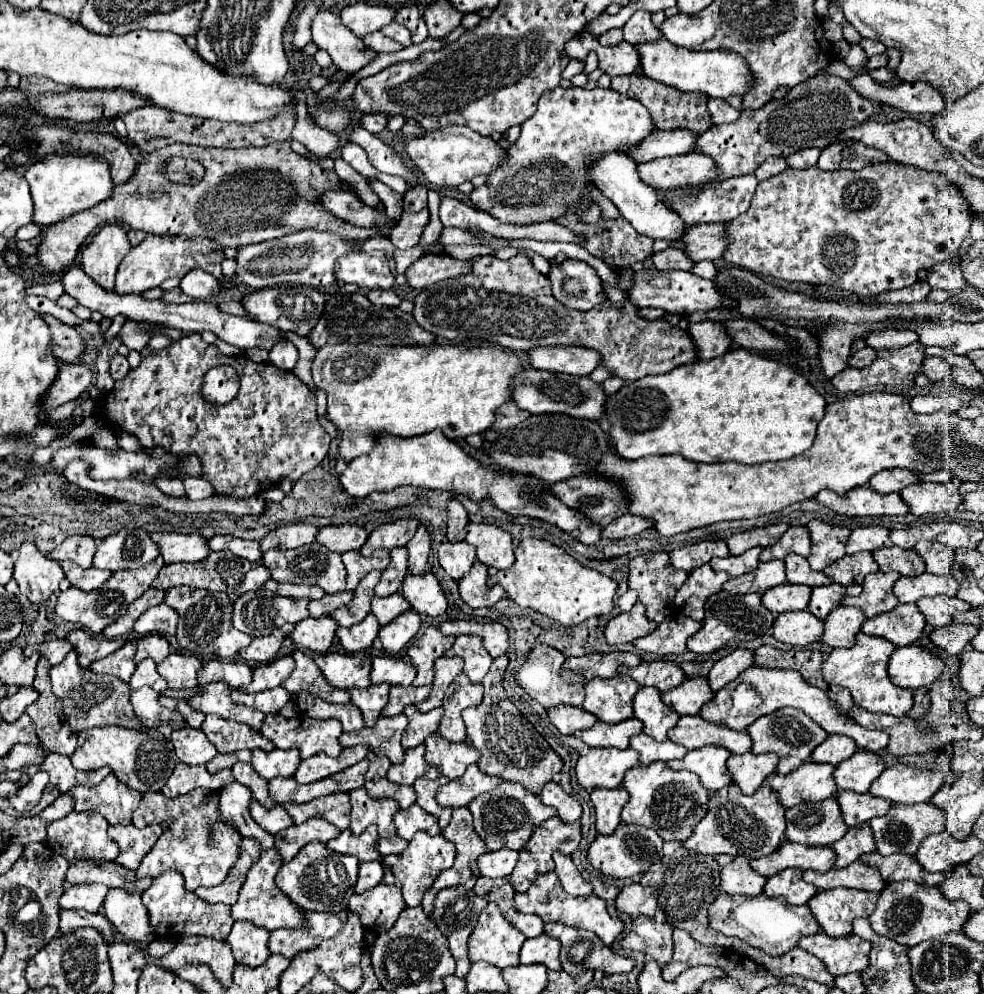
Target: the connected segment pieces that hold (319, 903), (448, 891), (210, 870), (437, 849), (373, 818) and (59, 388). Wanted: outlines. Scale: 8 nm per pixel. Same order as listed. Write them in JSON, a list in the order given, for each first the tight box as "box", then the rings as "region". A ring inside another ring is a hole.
[{"box":[277,842,359,912],"region":[[[311,842],[299,850],[297,858],[285,862],[277,872],[277,886],[303,910],[311,912],[341,912],[347,910],[349,896],[355,892],[359,860],[355,856],[331,854],[325,844]]]},{"box":[433,888,487,978],"region":[[[445,888],[435,898],[433,920],[449,942],[449,950],[457,962],[455,976],[459,978],[465,978],[469,972],[471,962],[467,958],[467,940],[485,906],[487,902],[483,898],[477,898],[473,890],[465,888]]]},{"box":[137,788,241,890],"region":[[[195,788],[179,798],[167,798],[161,792],[149,792],[143,794],[143,804],[145,802],[157,802],[153,808],[157,808],[155,818],[159,822],[165,822],[171,826],[163,836],[157,840],[157,844],[151,848],[147,858],[143,858],[141,866],[137,868],[137,878],[157,878],[159,874],[167,870],[175,870],[183,874],[185,878],[185,888],[195,890],[199,886],[217,886],[225,880],[227,872],[235,864],[239,856],[239,844],[241,844],[241,834],[219,820],[217,812],[217,800],[219,792],[215,790],[203,790]]]},{"box":[383,832,455,906],"region":[[[419,832],[413,836],[409,846],[403,850],[403,854],[393,858],[383,858],[385,870],[393,874],[393,884],[401,888],[403,900],[407,906],[419,906],[425,890],[433,884],[433,880],[439,876],[439,872],[451,868],[455,862],[455,846],[443,838],[443,834],[429,836],[427,832]]]},{"box":[349,788,399,838],"region":[[[365,788],[349,792],[351,800],[351,834],[361,834],[367,826],[375,824],[381,838],[393,838],[393,814],[399,810],[399,804],[393,800],[373,800]]]},{"box":[43,364,93,412],"region":[[[67,364],[61,368],[55,384],[47,392],[43,408],[49,412],[59,404],[79,398],[93,382],[93,372],[87,364]]]}]

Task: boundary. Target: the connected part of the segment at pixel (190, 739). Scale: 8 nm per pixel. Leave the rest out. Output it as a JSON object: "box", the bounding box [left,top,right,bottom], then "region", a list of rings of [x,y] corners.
{"box":[171,728,215,764],"region":[[[177,728],[171,734],[175,754],[185,764],[207,764],[215,754],[215,746],[205,738],[201,730],[195,728]]]}

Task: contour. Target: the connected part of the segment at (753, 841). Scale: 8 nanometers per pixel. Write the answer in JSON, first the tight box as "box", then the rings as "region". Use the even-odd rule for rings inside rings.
{"box":[681,784,785,858],"region":[[[729,784],[711,796],[709,810],[695,826],[693,834],[681,842],[689,852],[697,854],[731,854],[747,858],[763,858],[773,854],[785,842],[785,808],[777,804],[777,796],[765,784],[753,796],[741,794],[739,786]]]}

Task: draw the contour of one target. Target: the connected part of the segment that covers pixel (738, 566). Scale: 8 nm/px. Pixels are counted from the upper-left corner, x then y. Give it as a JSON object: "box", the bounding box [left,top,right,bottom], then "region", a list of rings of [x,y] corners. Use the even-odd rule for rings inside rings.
{"box":[709,546,761,576],"region":[[[755,546],[751,550],[747,550],[745,554],[741,556],[725,556],[725,558],[713,558],[709,564],[713,570],[723,570],[727,572],[729,576],[741,576],[741,574],[747,574],[751,570],[757,568],[759,564],[759,554],[761,554],[761,548]]]}

